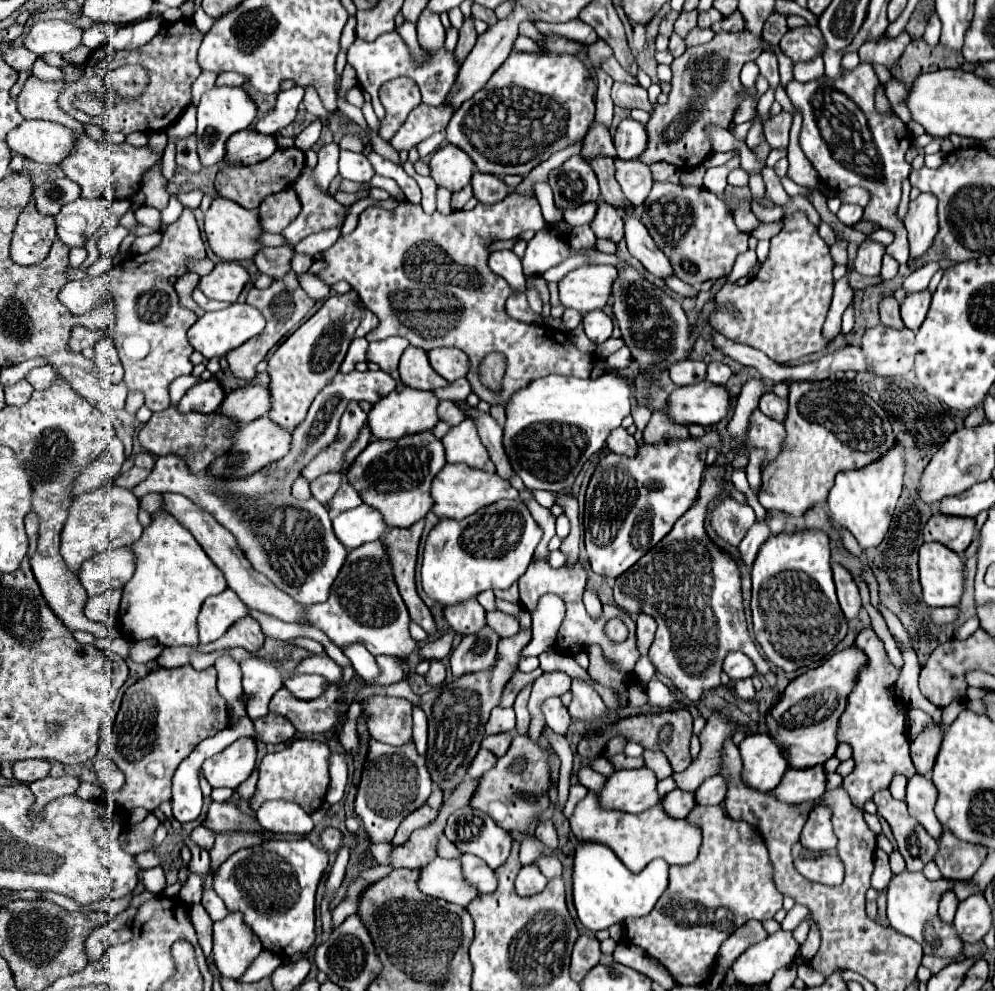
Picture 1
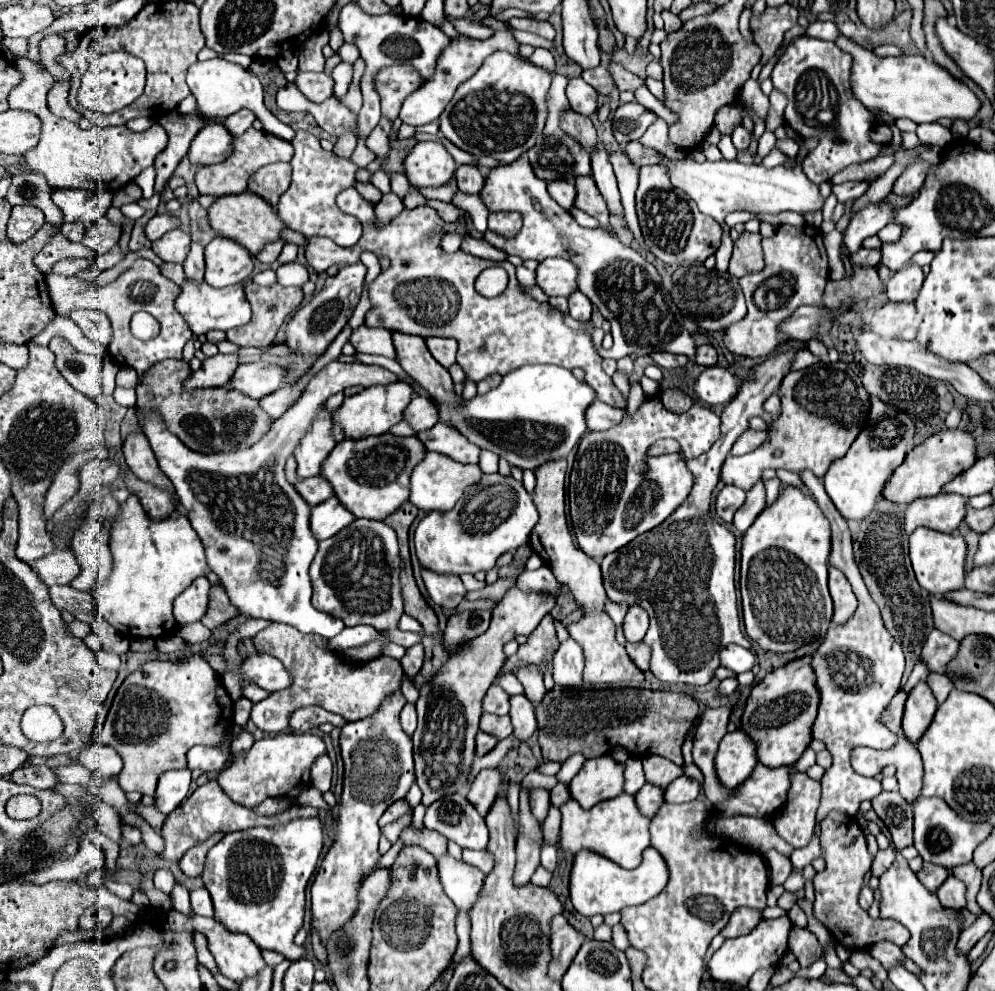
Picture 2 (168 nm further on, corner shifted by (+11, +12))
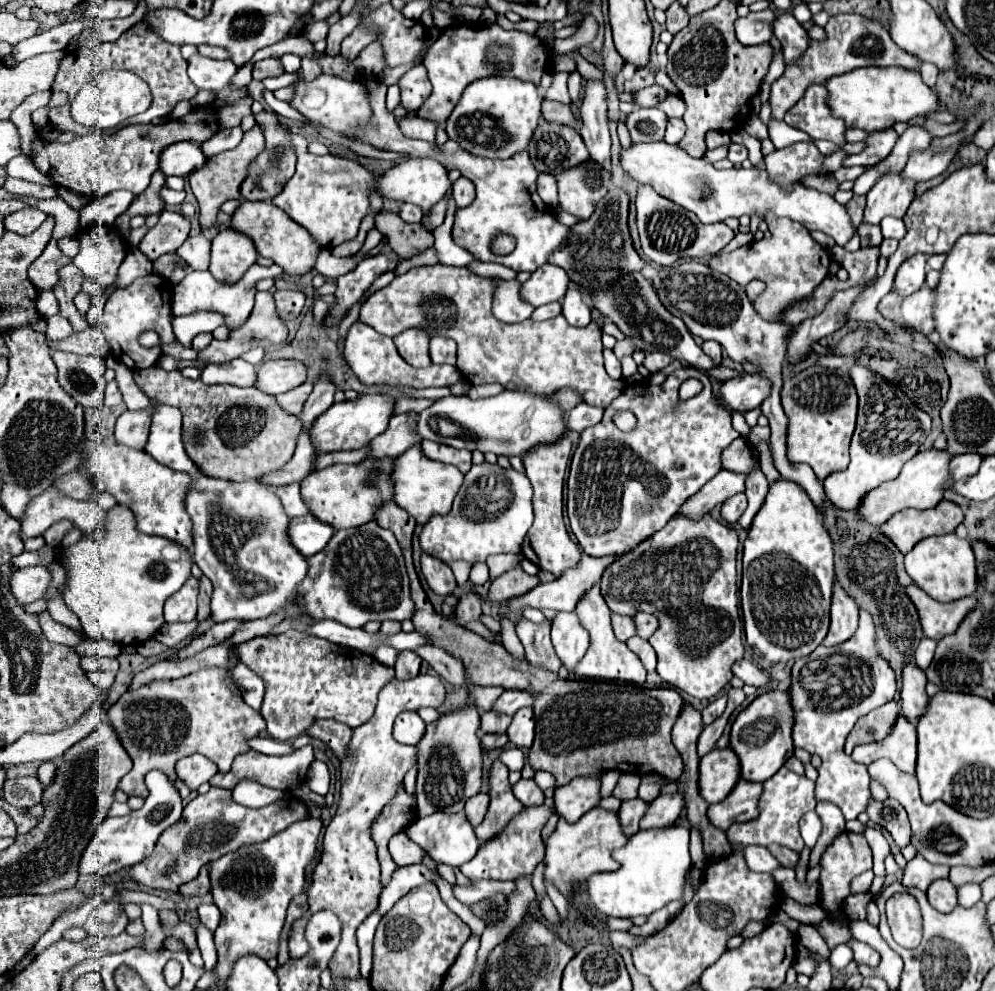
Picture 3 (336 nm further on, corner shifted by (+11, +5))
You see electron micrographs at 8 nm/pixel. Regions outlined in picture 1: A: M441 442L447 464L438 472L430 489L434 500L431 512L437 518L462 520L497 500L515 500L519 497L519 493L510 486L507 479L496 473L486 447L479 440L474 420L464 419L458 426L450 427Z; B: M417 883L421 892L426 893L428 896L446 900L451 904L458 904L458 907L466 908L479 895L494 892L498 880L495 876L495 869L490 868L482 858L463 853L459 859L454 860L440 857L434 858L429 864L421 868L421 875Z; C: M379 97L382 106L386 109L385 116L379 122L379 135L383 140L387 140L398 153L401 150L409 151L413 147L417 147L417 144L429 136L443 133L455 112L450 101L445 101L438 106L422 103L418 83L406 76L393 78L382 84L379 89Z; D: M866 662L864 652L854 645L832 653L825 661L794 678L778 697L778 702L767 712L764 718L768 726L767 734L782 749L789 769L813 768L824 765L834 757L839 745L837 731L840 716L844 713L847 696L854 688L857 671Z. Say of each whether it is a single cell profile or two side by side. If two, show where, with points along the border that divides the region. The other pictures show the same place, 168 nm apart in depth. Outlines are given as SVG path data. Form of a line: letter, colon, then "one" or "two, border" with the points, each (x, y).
A: two, border (447, 463), (463, 462), (469, 467), (495, 473)
B: two, border (459, 858), (464, 878), (474, 886), (479, 894)
C: two, border (421, 103), (409, 113), (389, 141)
D: one

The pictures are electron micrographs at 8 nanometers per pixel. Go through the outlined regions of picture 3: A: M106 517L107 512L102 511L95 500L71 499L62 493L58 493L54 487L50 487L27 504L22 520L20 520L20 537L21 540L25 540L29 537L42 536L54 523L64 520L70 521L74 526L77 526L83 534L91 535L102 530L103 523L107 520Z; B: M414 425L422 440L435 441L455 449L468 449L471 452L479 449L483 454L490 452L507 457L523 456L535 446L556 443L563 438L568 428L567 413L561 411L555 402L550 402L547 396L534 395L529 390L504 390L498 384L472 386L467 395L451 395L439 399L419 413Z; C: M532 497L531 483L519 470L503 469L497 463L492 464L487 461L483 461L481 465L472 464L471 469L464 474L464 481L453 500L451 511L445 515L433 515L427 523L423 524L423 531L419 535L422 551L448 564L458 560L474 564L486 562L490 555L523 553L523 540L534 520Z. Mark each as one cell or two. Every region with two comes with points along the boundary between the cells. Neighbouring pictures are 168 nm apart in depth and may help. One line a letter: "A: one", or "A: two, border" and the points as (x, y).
A: one
B: two, border (504, 390), (485, 398), (474, 399), (466, 395)
C: one

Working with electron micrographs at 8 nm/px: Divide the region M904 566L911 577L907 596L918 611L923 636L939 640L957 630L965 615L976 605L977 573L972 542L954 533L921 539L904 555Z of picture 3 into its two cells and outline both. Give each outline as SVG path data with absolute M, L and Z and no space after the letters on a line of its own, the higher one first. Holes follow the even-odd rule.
M955 532L921 539L904 555L904 566L912 582L939 603L955 602L976 594L976 559L972 542L957 537Z
M914 582L906 586L907 596L918 611L923 636L939 640L957 630L965 615L976 605L976 596L962 597L955 602L939 603Z

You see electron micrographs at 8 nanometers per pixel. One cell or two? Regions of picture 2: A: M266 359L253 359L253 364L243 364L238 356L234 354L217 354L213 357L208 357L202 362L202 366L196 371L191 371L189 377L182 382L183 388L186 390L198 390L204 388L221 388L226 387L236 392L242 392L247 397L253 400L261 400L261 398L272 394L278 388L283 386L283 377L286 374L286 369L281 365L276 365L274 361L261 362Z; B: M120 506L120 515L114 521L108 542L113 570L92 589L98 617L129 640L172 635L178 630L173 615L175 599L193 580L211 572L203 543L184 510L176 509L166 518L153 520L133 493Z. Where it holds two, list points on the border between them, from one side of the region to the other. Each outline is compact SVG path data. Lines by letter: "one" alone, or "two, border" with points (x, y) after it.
A: two, border (240, 361), (236, 365), (226, 386)
B: one

